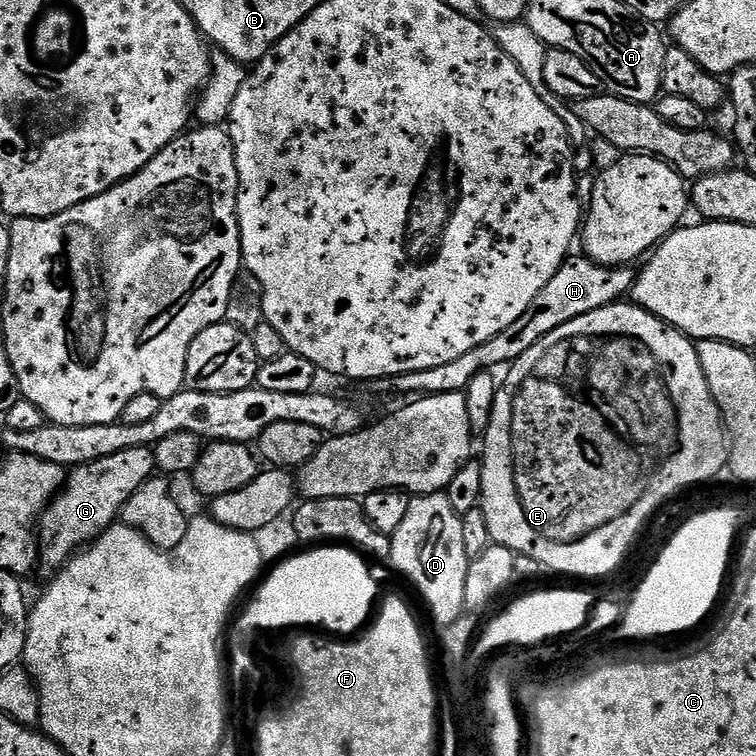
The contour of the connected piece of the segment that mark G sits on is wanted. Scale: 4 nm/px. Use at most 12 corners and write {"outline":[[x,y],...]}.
{"outline":[[151,447],[71,469],[38,520],[52,570],[117,523]]}

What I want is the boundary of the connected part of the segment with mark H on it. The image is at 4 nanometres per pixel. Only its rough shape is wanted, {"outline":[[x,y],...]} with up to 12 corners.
{"outline":[[583,254],[526,314],[462,358],[373,380],[404,398],[463,392],[550,330],[623,301],[638,275]]}

